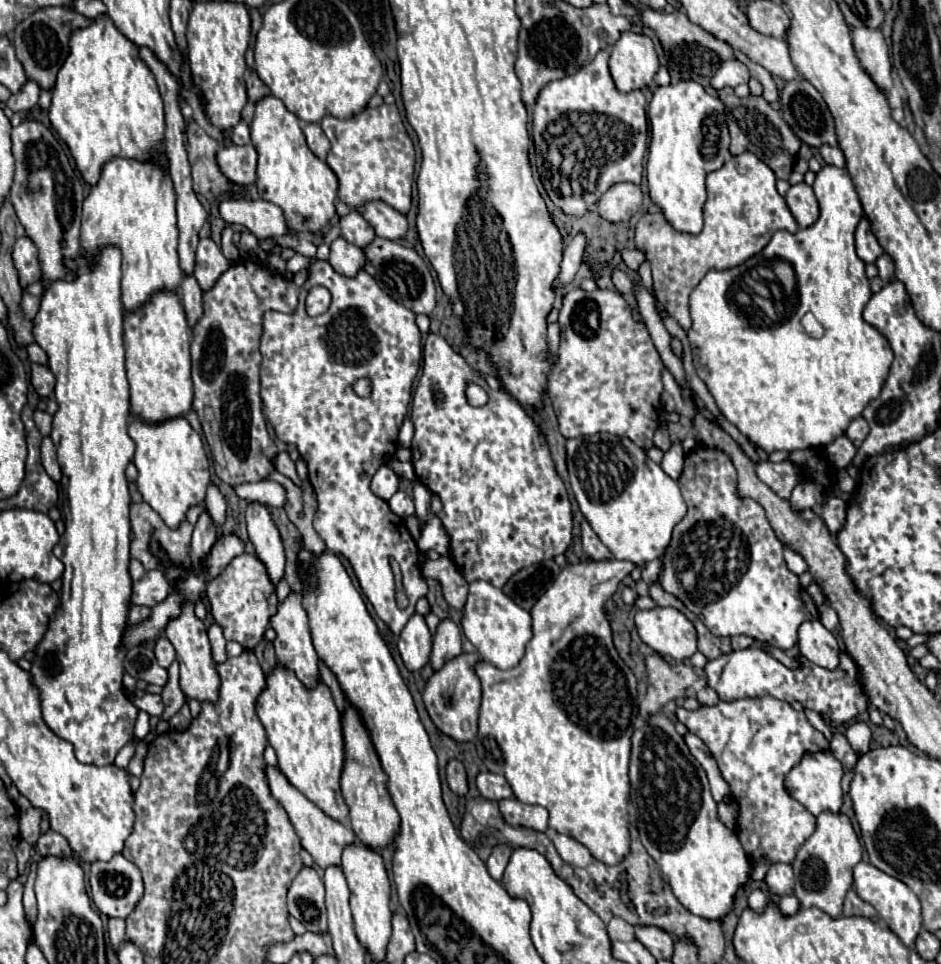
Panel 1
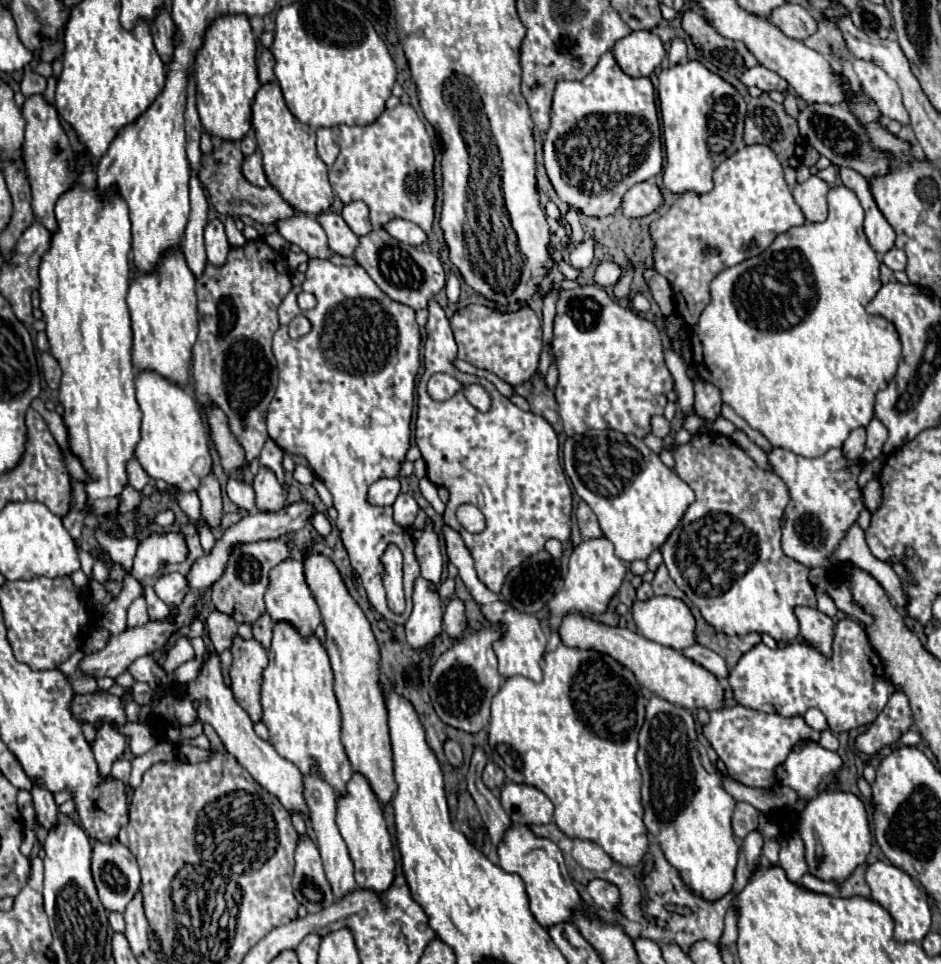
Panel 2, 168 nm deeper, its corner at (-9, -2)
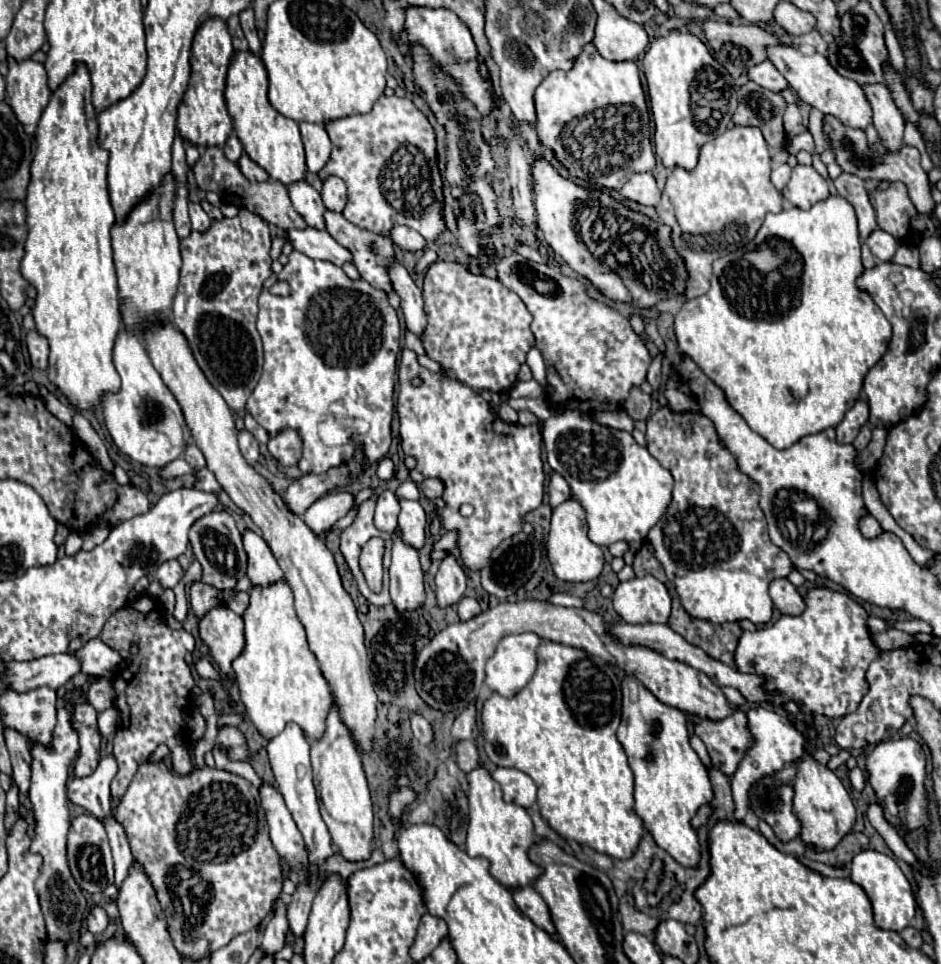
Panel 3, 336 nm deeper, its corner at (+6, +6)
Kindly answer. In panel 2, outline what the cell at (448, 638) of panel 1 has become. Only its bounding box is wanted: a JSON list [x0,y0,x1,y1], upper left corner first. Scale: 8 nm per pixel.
[444,597,466,637]

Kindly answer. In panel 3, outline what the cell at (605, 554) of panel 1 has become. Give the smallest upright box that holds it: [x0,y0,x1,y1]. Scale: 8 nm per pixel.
[549,473,571,507]

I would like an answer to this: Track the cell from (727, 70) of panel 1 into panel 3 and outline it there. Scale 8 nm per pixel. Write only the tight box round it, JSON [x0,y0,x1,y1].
[747,61,789,93]

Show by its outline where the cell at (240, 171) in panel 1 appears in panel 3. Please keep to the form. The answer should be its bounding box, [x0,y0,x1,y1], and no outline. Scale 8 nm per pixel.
[239,153,269,183]

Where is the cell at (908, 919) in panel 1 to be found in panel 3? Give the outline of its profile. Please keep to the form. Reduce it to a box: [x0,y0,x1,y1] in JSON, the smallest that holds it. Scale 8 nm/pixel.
[851,849,917,931]

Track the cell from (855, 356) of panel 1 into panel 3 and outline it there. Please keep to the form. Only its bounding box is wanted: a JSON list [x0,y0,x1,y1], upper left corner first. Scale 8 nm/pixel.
[675,195,891,449]

